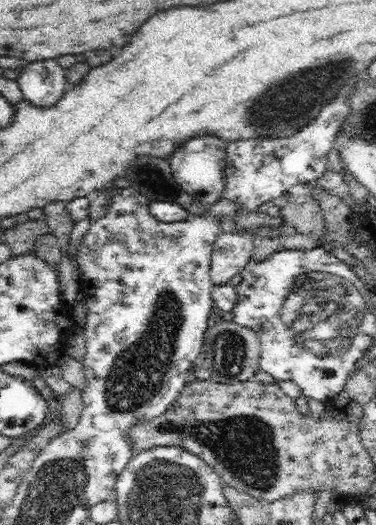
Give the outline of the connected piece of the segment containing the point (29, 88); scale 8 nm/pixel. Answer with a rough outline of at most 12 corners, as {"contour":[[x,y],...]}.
{"contour":[[57,61],[25,67],[17,81],[25,100],[49,107],[63,95]]}

